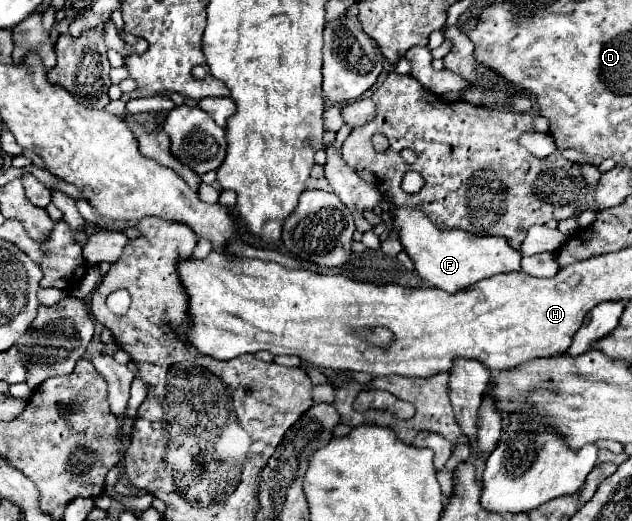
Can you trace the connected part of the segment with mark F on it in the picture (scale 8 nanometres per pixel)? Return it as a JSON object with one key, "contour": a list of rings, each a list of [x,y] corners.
{"contour":[[[384,196],[390,204],[392,216],[392,234],[400,238],[404,252],[414,262],[416,272],[424,282],[446,292],[458,292],[470,284],[476,284],[484,278],[520,270],[520,252],[514,252],[504,238],[498,236],[474,236],[458,228],[438,228],[422,208],[394,206],[390,196]]]}

